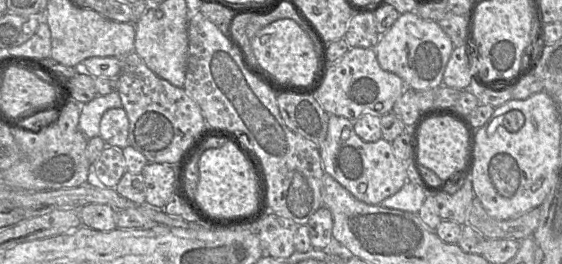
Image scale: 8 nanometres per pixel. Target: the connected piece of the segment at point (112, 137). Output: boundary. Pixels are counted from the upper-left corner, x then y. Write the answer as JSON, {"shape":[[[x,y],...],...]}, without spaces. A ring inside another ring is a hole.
{"shape":[[[123,107],[108,109],[102,116],[99,136],[109,146],[125,148],[129,145],[129,119]]]}

